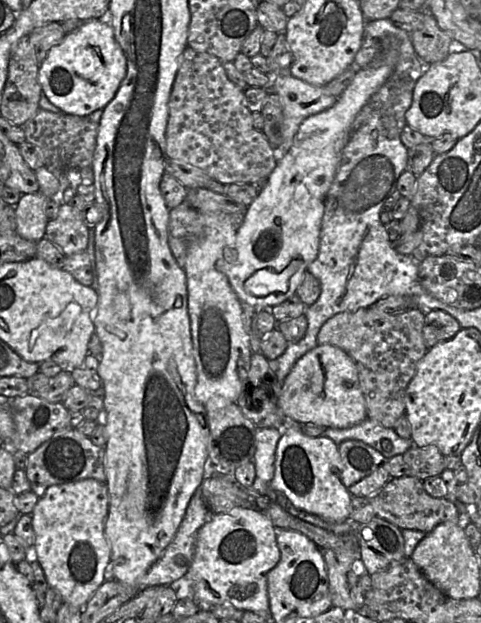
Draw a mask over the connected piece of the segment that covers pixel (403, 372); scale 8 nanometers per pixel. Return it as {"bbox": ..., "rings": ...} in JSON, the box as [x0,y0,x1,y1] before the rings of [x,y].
{"bbox":[317,308,429,428],"rings":[[[371,308],[342,312],[327,320],[317,335],[318,345],[331,345],[347,353],[358,368],[359,383],[364,395],[367,417],[386,428],[394,428],[405,413],[406,389],[415,375],[417,365],[429,350],[423,338],[425,312],[412,308],[397,314],[388,314]]]}

